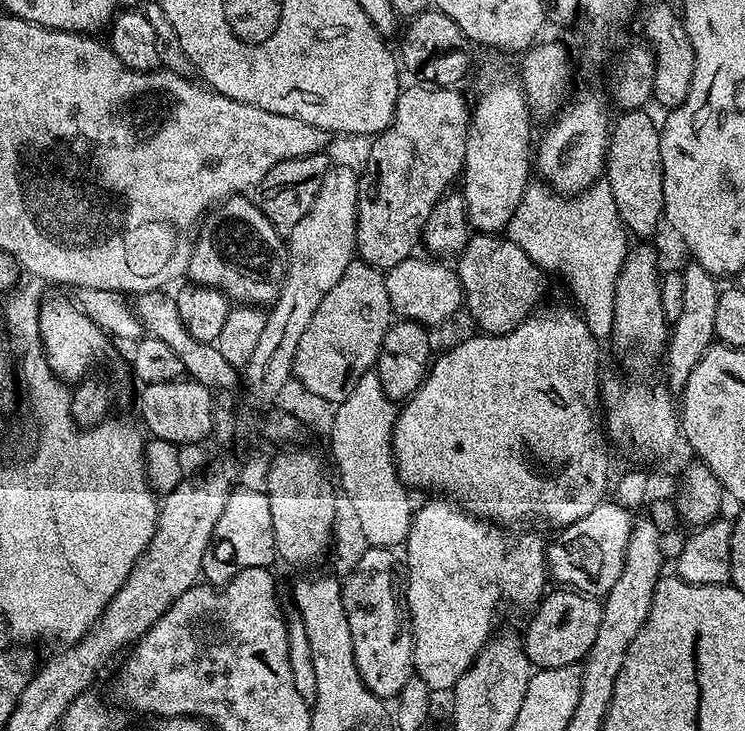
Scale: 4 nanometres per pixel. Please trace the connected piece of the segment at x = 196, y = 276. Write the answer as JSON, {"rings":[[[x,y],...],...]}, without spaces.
{"rings":[[[244,194],[230,196],[205,215],[194,240],[186,276],[191,283],[217,288],[237,305],[268,306],[284,287],[288,249],[285,237],[262,214],[259,203],[248,198]]]}

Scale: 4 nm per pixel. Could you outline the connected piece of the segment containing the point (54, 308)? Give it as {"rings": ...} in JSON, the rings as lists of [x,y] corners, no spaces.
{"rings":[[[52,296],[39,303],[37,324],[40,342],[47,364],[65,383],[74,384],[85,379],[92,368],[106,361],[112,354],[112,344],[101,325],[94,323],[84,310],[64,296]]]}

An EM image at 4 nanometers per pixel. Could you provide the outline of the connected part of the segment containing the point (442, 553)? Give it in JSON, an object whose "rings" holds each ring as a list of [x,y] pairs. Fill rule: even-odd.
{"rings":[[[432,498],[429,504],[424,504],[415,509],[412,525],[408,531],[408,539],[402,548],[402,560],[406,565],[406,591],[408,594],[408,617],[412,619],[412,667],[415,675],[422,681],[426,682],[426,686],[433,693],[447,693],[456,687],[456,683],[468,670],[472,668],[472,664],[478,658],[478,654],[484,645],[488,643],[493,635],[492,619],[496,616],[496,607],[500,604],[500,599],[505,596],[508,600],[513,600],[520,608],[531,609],[540,603],[545,595],[544,576],[546,580],[546,540],[543,540],[536,532],[528,532],[532,530],[524,530],[520,537],[517,538],[516,544],[507,536],[503,527],[497,526],[479,516],[473,516],[464,511],[463,508],[457,506],[448,498]]]}

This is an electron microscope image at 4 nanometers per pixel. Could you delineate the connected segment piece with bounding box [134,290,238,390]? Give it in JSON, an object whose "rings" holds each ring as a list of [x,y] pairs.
{"rings":[[[157,290],[155,292],[142,292],[135,297],[134,312],[139,319],[140,316],[144,319],[145,329],[143,331],[147,335],[166,342],[166,346],[170,346],[170,350],[174,350],[174,354],[178,354],[178,358],[182,358],[185,373],[191,379],[197,380],[199,384],[206,384],[213,390],[234,387],[236,376],[238,376],[237,368],[230,366],[230,362],[226,362],[226,358],[222,358],[222,354],[218,354],[215,343],[198,342],[190,334],[190,330],[186,330],[182,318],[178,318],[176,297],[172,294],[167,296],[168,294],[167,291]]]}

